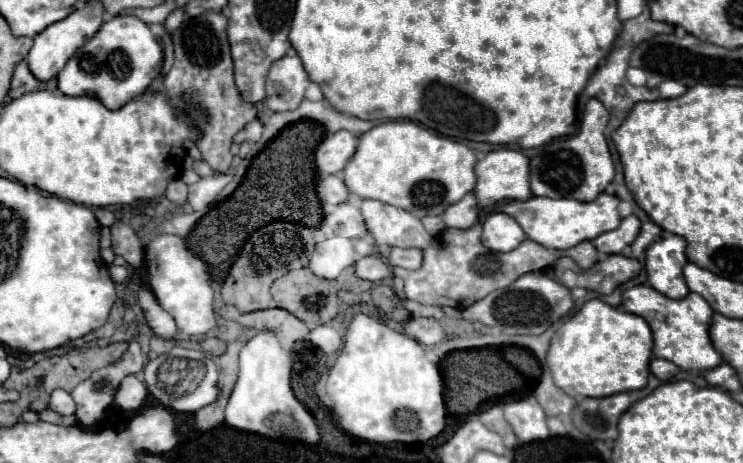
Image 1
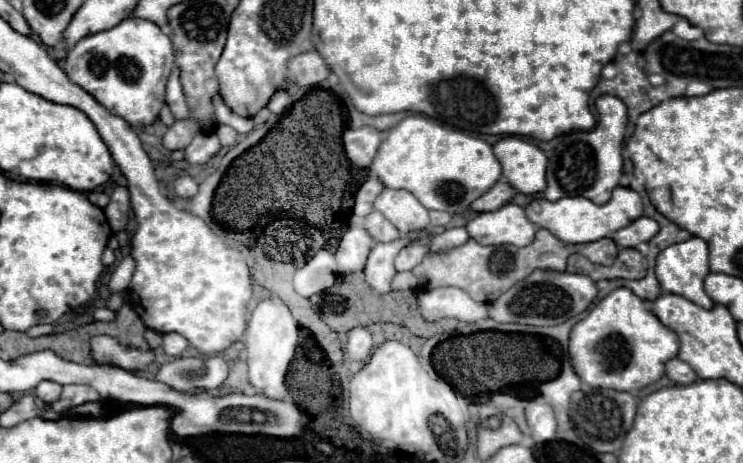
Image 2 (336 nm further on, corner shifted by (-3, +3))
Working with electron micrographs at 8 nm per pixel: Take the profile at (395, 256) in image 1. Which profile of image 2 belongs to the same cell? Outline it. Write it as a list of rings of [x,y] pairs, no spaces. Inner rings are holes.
[[[459,226],[459,228],[447,228],[443,230],[441,234],[433,236],[431,240],[431,252],[445,252],[445,250],[451,250],[451,248],[457,248],[461,244],[465,244],[469,240],[469,234],[465,230],[465,226]]]

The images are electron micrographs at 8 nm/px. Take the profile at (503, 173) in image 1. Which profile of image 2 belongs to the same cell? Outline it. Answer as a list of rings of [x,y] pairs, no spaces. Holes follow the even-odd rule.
[[[519,136],[501,138],[493,148],[503,164],[503,176],[517,192],[537,194],[545,190],[547,156],[541,148]]]

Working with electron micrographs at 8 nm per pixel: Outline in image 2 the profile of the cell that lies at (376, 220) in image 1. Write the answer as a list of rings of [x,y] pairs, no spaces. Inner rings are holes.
[[[383,188],[375,200],[375,210],[383,212],[401,234],[429,228],[429,210],[407,190]]]

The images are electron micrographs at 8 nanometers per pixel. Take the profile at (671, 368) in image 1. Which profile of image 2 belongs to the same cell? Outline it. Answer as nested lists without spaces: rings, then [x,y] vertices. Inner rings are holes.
[[[675,358],[675,360],[669,360],[667,362],[667,372],[665,372],[675,384],[693,384],[695,380],[697,380],[697,374],[693,372],[693,368],[687,364],[687,362],[683,362],[683,360],[679,360],[679,358]]]

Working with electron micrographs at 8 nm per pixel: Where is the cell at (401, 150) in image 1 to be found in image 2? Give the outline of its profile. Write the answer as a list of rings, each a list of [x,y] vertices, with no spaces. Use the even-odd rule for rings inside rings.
[[[405,114],[405,120],[387,132],[369,172],[379,176],[387,188],[409,190],[429,210],[463,214],[473,200],[501,178],[501,164],[491,144],[423,114]]]

